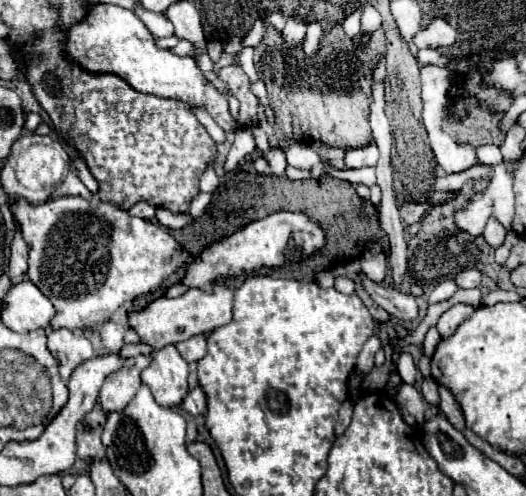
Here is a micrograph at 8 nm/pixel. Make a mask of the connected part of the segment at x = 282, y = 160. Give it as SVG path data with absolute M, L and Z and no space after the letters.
M271 148L266 154L266 160L270 164L270 172L276 176L284 176L284 168L287 166L285 153L282 148Z

